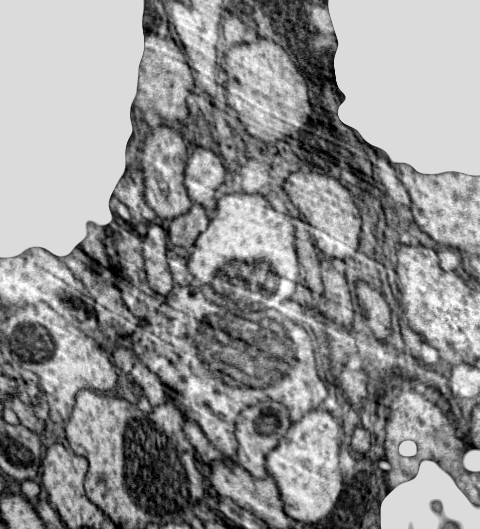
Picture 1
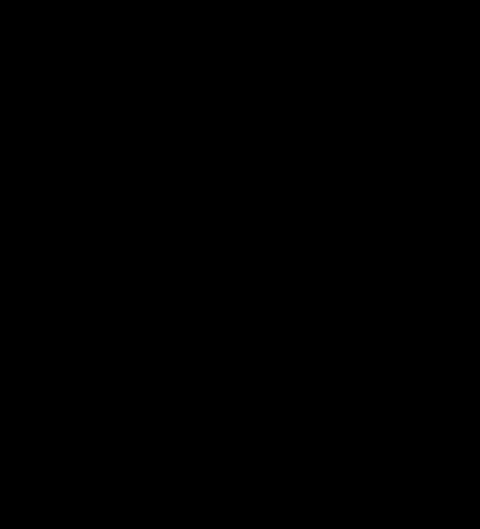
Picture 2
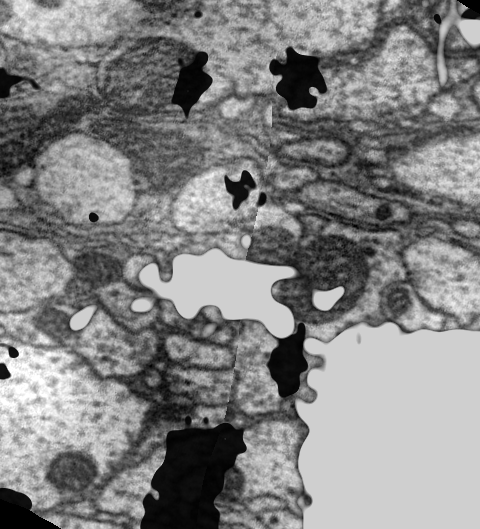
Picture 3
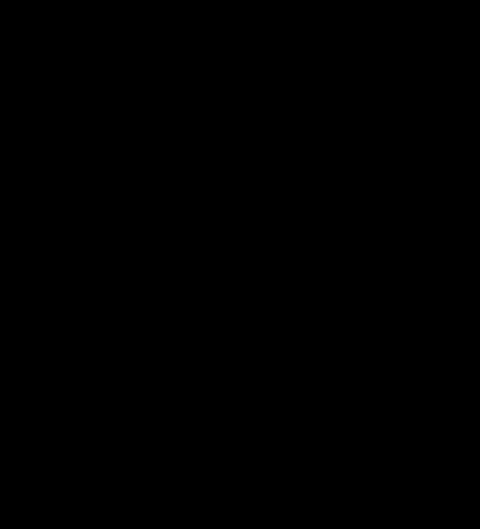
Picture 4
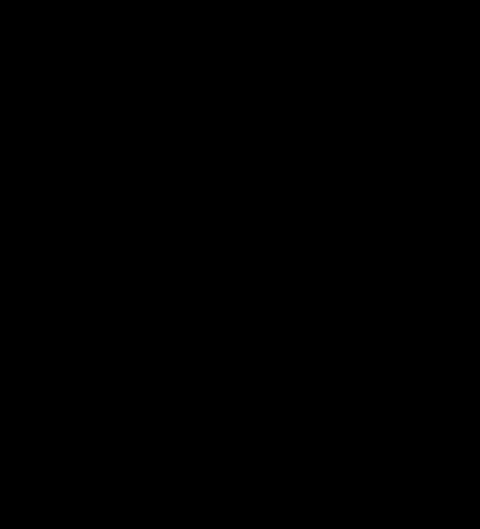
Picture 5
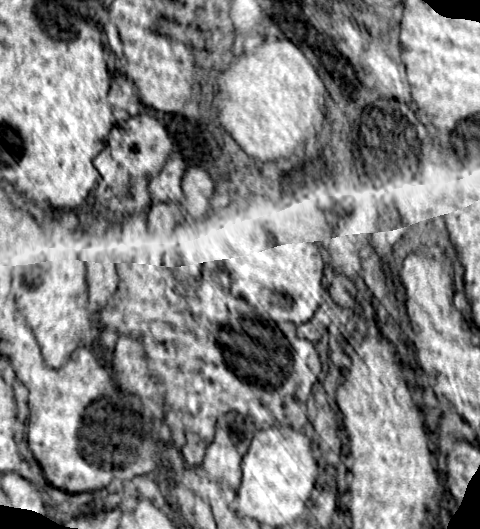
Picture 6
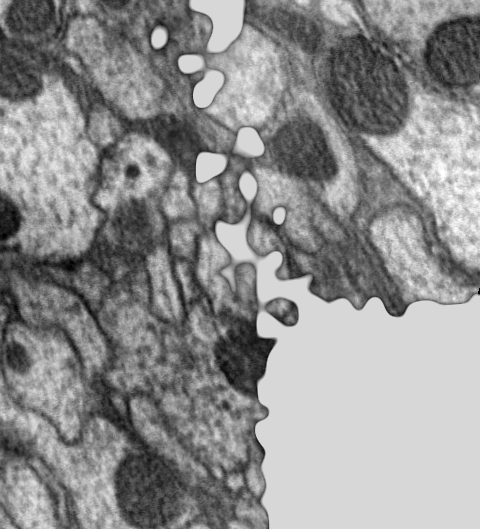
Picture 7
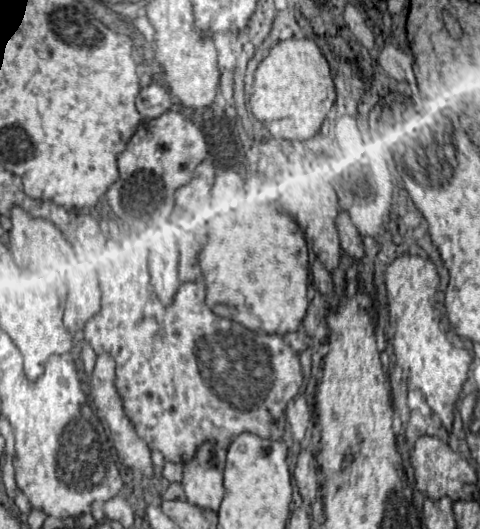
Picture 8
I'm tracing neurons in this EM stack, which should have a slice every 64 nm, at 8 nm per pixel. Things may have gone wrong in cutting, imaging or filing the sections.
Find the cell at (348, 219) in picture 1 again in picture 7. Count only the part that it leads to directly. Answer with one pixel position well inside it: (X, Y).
(282, 199)

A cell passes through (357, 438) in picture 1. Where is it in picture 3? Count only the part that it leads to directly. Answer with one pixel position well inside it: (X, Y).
(470, 228)

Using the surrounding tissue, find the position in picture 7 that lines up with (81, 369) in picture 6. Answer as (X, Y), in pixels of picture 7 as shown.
(103, 434)

